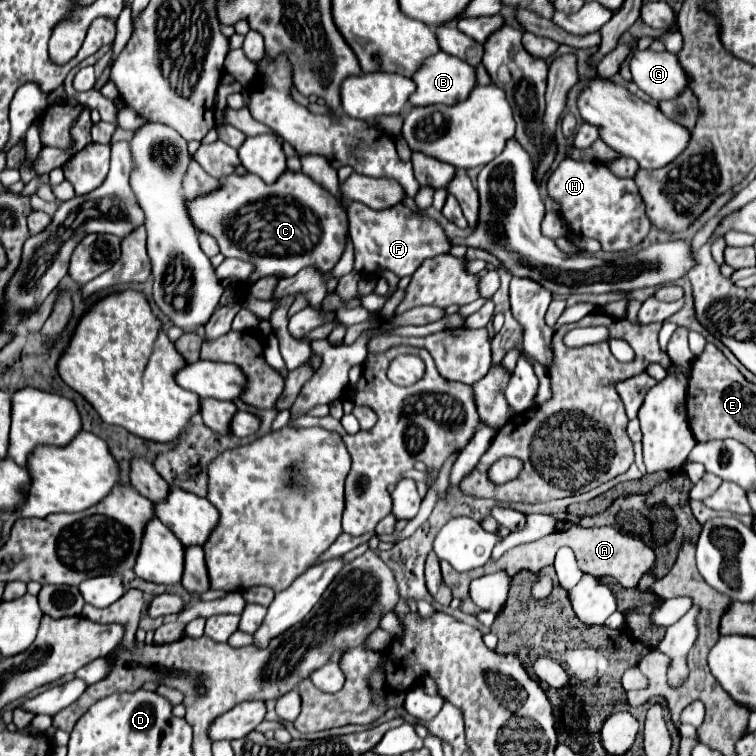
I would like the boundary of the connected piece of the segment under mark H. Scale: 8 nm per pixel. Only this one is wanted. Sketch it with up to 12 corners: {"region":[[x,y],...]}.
{"region":[[564,158],[548,178],[570,232],[606,252],[650,230],[634,180]]}

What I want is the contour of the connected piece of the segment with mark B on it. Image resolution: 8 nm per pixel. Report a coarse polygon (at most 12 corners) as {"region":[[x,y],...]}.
{"region":[[438,52],[424,60],[410,106],[458,104],[476,86],[464,60]]}

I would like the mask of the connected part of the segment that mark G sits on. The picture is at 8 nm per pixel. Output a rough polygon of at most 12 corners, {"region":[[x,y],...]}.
{"region":[[636,50],[634,84],[658,102],[688,88],[678,58]]}

